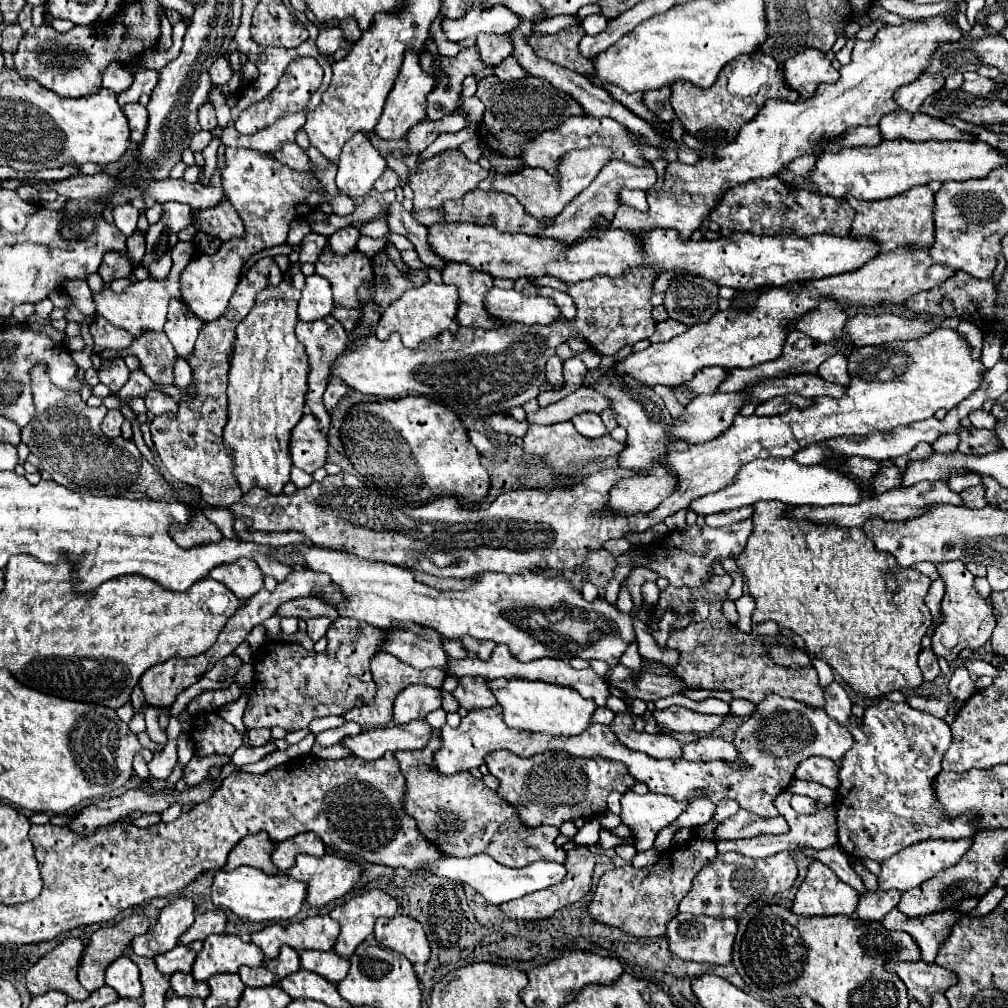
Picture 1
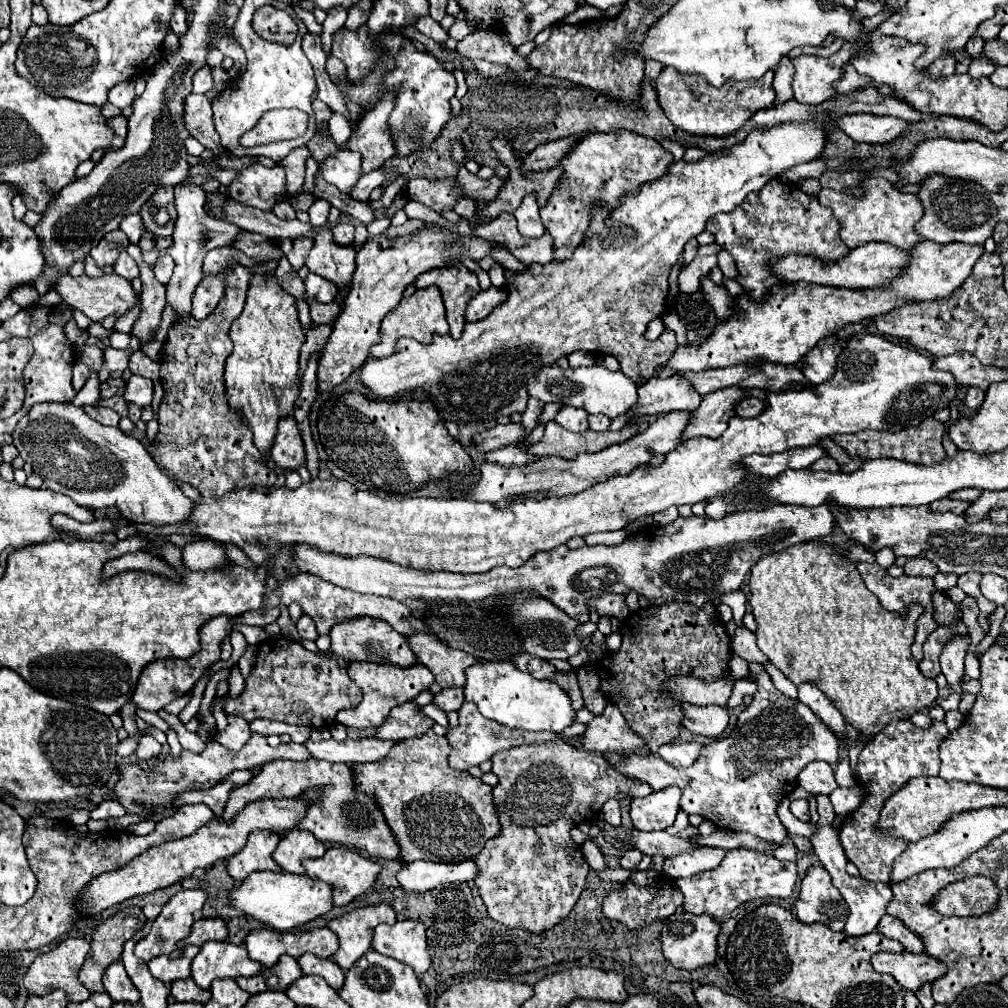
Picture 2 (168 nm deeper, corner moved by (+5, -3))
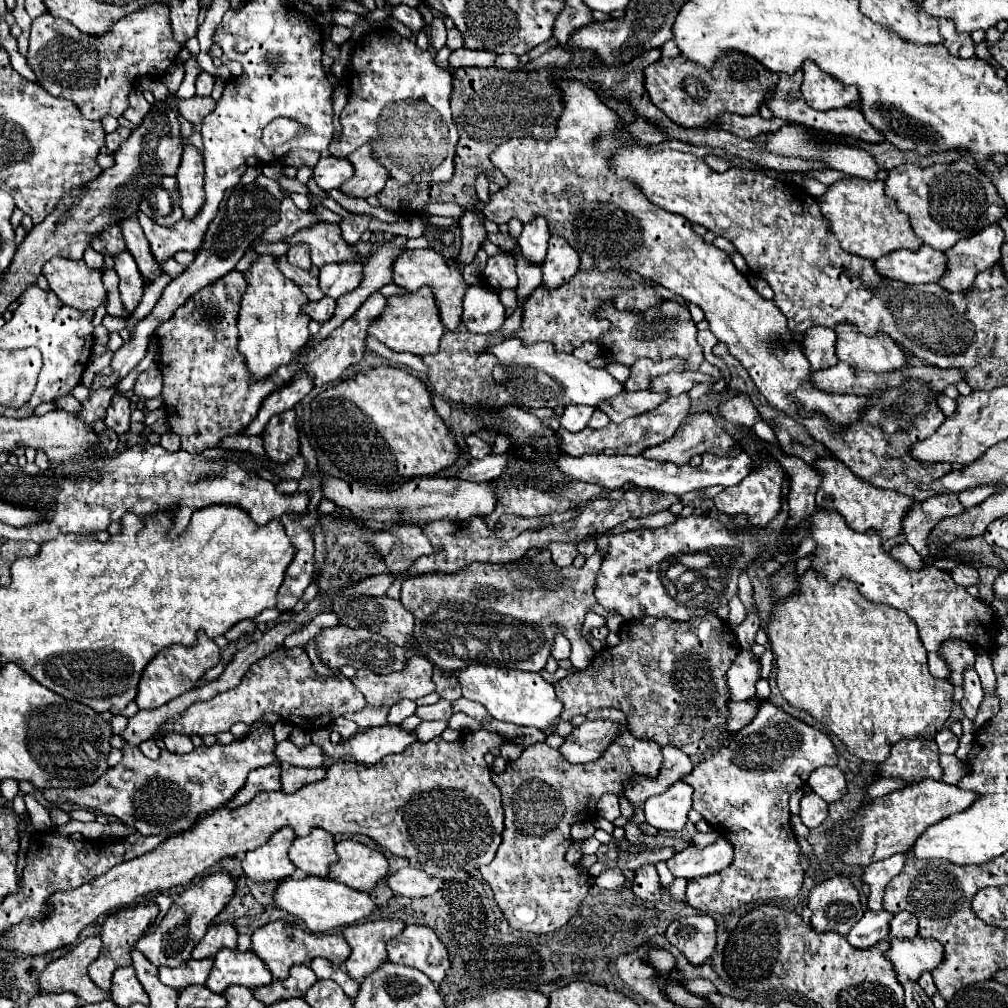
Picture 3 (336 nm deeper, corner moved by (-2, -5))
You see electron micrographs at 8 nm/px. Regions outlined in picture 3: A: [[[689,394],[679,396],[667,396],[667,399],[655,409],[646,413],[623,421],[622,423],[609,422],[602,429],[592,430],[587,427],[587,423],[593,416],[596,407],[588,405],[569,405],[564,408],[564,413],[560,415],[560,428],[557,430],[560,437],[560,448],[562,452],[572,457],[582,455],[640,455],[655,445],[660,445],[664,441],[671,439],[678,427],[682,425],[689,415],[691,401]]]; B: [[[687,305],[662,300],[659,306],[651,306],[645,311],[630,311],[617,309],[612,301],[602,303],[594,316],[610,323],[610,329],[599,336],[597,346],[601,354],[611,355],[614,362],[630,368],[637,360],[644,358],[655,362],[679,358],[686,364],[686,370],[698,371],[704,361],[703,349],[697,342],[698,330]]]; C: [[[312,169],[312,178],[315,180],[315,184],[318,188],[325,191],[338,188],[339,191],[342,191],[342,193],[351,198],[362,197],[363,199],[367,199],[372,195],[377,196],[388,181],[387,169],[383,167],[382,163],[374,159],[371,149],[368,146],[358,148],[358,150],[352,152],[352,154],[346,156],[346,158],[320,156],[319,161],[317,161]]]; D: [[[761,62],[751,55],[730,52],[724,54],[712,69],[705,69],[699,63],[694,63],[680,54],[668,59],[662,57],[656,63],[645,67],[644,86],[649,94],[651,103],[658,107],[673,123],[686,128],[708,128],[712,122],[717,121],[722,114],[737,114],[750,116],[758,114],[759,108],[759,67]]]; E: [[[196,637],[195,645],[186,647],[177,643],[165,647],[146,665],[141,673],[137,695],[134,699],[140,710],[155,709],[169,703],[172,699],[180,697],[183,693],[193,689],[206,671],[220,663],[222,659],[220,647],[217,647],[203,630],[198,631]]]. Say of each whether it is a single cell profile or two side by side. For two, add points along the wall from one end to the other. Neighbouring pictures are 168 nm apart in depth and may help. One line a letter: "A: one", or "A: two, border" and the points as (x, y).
A: two, border (560, 427), (562, 426), (569, 431), (580, 430), (586, 427)
B: one
C: two, border (346, 158), (353, 172), (338, 188)
D: one
E: one

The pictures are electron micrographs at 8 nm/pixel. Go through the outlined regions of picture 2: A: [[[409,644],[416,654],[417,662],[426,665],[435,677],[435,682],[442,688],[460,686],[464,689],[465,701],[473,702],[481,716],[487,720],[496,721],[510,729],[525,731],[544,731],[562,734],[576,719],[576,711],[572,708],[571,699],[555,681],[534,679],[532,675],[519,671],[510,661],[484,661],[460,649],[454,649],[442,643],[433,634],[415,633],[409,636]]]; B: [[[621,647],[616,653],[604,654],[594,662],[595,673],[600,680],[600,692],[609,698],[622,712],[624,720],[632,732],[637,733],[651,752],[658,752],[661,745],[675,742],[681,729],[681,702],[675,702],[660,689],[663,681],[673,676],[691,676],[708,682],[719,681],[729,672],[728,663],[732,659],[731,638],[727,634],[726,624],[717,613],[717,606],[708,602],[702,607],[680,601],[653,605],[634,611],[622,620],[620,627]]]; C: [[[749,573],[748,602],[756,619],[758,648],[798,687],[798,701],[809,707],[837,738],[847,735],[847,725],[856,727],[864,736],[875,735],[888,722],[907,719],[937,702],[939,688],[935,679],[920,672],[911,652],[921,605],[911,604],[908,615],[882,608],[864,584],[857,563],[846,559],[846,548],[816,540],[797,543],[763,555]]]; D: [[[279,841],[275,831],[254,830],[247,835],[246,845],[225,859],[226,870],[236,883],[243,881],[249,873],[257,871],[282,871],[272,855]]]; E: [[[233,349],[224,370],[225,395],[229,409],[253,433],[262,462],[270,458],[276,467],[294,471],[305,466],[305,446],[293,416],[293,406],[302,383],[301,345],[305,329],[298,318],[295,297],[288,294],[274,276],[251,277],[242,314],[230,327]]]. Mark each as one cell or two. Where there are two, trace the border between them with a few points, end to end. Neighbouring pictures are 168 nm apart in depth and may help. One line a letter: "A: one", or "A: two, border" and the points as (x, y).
A: two, border (480, 661), (472, 664), (464, 672), (463, 686)
B: one
C: two, border (797, 686), (804, 680), (812, 680), (831, 698), (847, 724)
D: one
E: two, border (292, 416), (285, 416), (277, 423), (269, 452)

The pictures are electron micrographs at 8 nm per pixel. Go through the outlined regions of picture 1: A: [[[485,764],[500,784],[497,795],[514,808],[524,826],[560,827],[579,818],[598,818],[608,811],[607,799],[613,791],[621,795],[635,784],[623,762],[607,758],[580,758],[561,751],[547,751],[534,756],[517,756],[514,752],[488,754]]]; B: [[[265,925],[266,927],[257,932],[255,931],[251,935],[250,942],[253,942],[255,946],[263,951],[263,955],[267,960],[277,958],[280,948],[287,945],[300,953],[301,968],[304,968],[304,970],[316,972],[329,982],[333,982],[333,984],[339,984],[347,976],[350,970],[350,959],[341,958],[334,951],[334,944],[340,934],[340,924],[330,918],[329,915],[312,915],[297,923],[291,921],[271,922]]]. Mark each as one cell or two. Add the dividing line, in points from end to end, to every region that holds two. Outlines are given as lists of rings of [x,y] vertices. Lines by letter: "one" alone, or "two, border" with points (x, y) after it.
A: one
B: two, border (333, 950), (306, 949), (299, 952)

